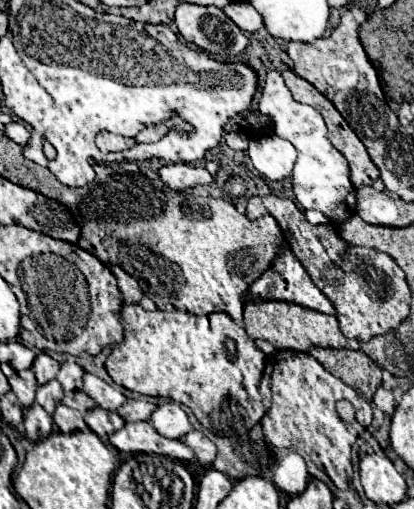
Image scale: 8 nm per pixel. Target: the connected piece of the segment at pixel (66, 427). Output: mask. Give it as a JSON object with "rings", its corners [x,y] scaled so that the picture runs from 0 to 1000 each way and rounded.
{"rings":[[[145,794],[145,798],[135,802],[135,809],[130,809],[126,821],[130,821],[130,833],[140,837],[140,845],[155,849],[155,853],[179,849],[179,845],[198,845],[198,849],[213,849],[217,845],[215,839],[208,837],[198,813],[193,813],[188,806],[174,806],[174,802],[155,798],[155,794]]]}

